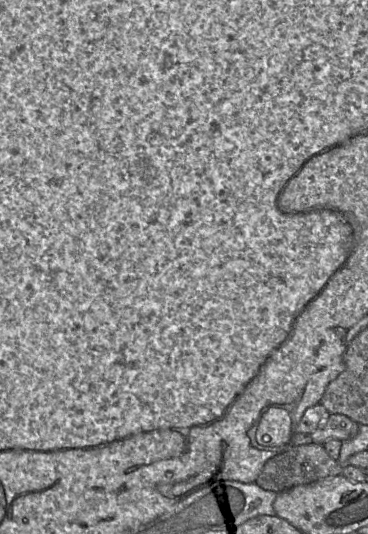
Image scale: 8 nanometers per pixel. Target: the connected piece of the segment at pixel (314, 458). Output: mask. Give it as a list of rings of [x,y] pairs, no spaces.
[[[309,443],[299,446],[290,446],[282,453],[269,459],[255,483],[262,489],[280,493],[291,488],[312,484],[325,478],[342,474],[343,466],[332,459],[323,445]]]

